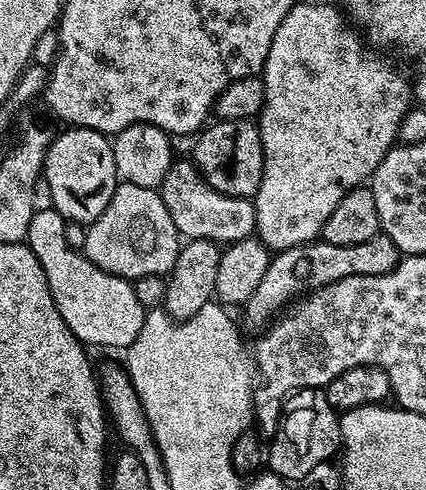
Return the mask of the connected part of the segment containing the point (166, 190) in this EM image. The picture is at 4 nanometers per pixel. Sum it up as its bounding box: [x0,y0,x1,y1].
[158,160,255,244]

